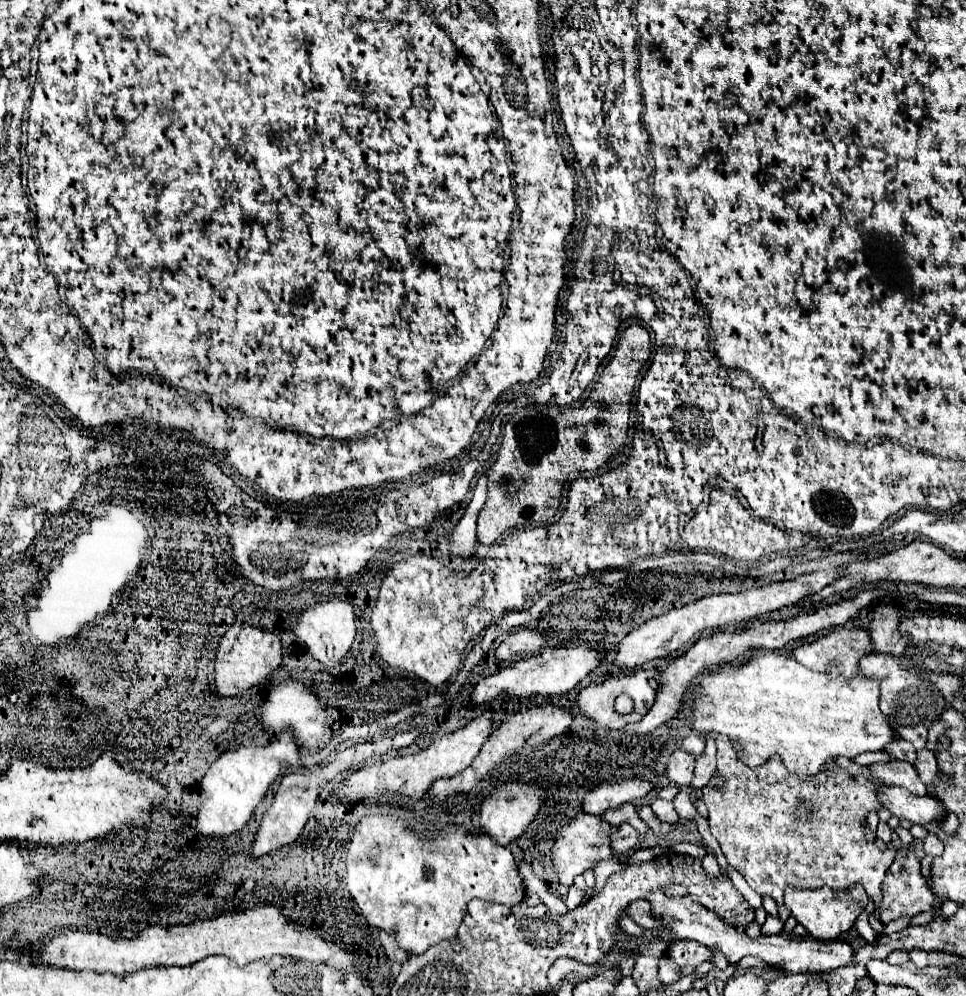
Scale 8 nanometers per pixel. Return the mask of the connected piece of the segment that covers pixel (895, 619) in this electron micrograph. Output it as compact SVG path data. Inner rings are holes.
M877 605L871 621L871 641L875 651L901 657L909 645L909 635L899 631L901 611L895 605Z

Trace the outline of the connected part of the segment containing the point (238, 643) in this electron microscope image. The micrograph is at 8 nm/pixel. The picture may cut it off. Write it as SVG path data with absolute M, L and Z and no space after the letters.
M233 623L229 631L223 635L215 661L215 687L219 695L223 691L231 691L227 695L235 697L245 693L249 687L265 681L269 673L273 673L281 665L281 639L275 631L265 631L253 627L249 623Z

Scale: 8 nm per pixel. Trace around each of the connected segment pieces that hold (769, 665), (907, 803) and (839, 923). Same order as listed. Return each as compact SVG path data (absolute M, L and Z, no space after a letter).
M759 653L747 665L739 669L723 669L709 673L699 683L699 697L695 699L695 723L693 727L703 735L723 733L731 741L739 741L741 761L749 767L763 765L769 757L779 755L789 773L799 777L815 775L827 761L837 757L857 757L867 751L883 751L885 745L897 739L897 733L889 725L889 719L879 709L879 683L877 679L865 679L863 675L853 679L831 679L829 673L819 673L803 667L793 657L777 653Z
M881 787L879 801L883 803L885 809L889 809L893 813L893 817L907 819L917 825L941 821L945 815L945 807L943 807L941 799L937 799L933 795L913 797L903 787Z
M821 887L821 889L787 889L785 891L785 907L791 911L791 915L797 919L797 923L801 923L809 935L813 935L815 939L835 939L841 933L849 931L859 913L865 909L869 897L863 891L863 887L859 887L857 891L833 891L829 887Z

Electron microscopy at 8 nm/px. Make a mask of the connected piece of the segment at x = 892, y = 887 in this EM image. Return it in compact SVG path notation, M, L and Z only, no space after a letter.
M905 847L897 849L895 861L893 861L893 865L889 867L889 871L883 879L881 891L883 891L883 899L881 899L881 907L879 907L879 919L885 925L889 921L899 919L899 917L913 917L921 911L929 911L929 909L941 905L941 901L931 893L927 879L921 875L919 859L915 857L915 853L911 849L905 849Z

